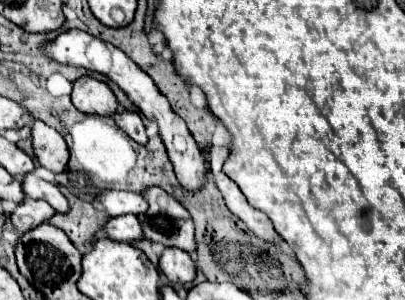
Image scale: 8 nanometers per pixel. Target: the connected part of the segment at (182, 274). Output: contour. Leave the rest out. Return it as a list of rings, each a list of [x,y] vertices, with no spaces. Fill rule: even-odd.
[[[164,249],[160,257],[160,271],[170,279],[170,283],[190,283],[196,277],[196,263],[186,251]]]

